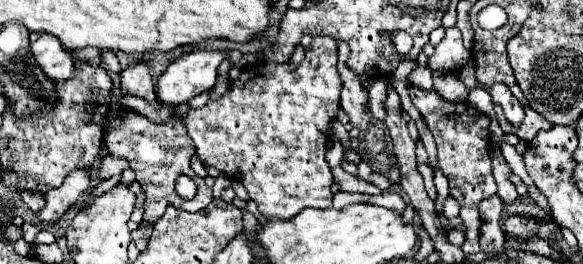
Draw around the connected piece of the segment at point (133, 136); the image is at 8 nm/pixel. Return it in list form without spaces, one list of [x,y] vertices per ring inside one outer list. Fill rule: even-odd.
[[[120,111],[120,115],[112,117],[108,127],[104,129],[102,145],[106,153],[112,157],[126,157],[130,169],[136,173],[136,181],[142,185],[146,201],[144,201],[144,217],[140,221],[140,229],[154,227],[154,223],[160,219],[160,215],[168,205],[196,213],[202,211],[212,201],[212,189],[208,189],[204,179],[198,177],[190,167],[190,161],[196,155],[196,147],[190,135],[186,135],[186,127],[182,119],[170,117],[164,123],[152,123],[150,119],[146,119],[136,111]],[[180,175],[192,177],[194,183],[198,185],[198,195],[190,201],[178,197],[178,193],[174,191],[174,181]]]

